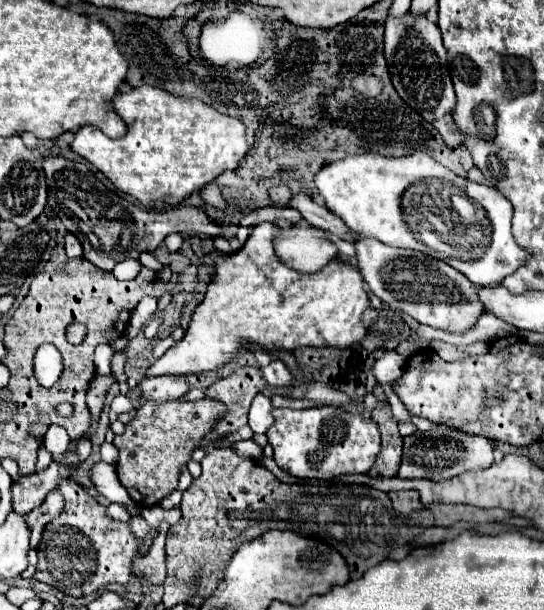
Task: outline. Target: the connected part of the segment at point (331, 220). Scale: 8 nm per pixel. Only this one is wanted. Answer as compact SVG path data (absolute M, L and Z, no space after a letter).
M296 194L292 200L290 200L290 206L292 208L298 208L300 214L316 228L320 230L326 230L326 232L332 232L336 236L350 236L352 240L360 240L362 236L358 234L352 234L348 230L348 226L340 220L340 216L336 216L332 210L328 210L324 204L318 204L314 202L310 196L306 194Z

